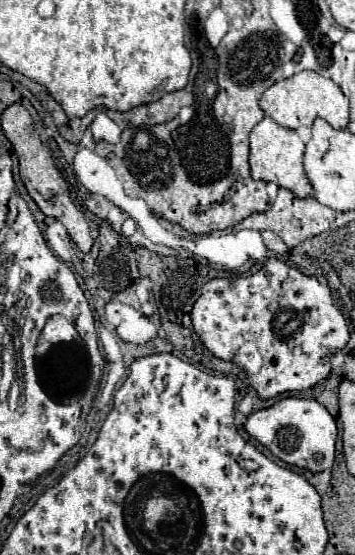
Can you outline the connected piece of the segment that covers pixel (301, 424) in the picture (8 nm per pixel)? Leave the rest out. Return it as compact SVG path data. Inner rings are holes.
M286 397L268 409L254 411L248 417L244 429L250 437L260 441L264 447L270 449L272 455L288 465L296 465L308 471L324 471L330 469L334 463L334 445L338 435L336 421L326 411L326 407L314 399Z

